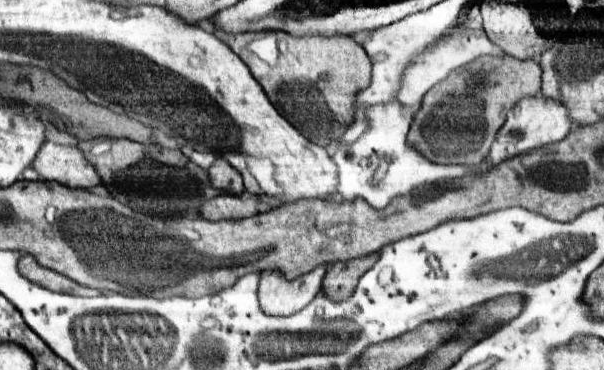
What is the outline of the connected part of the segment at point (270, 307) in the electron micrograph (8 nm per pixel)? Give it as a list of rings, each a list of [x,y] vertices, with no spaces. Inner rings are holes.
[[[323,266],[295,280],[285,280],[277,272],[263,272],[257,292],[261,310],[267,316],[291,316],[303,310],[321,292],[323,274]]]

